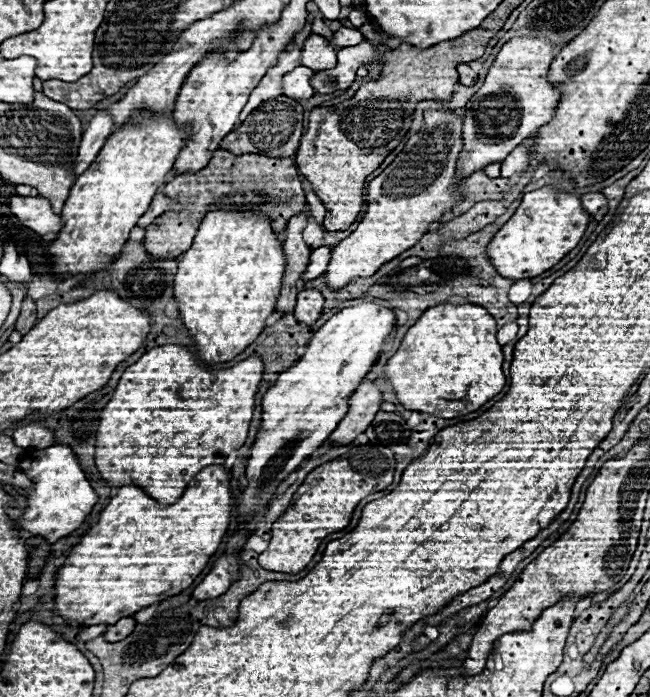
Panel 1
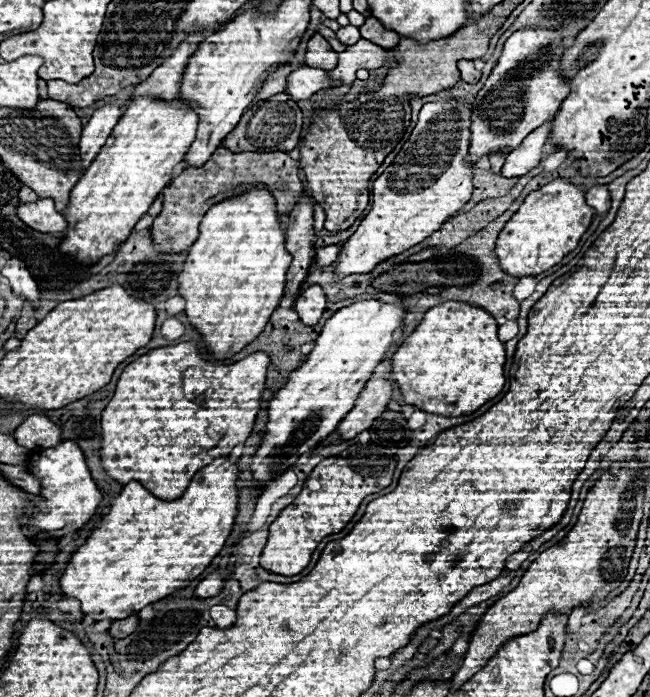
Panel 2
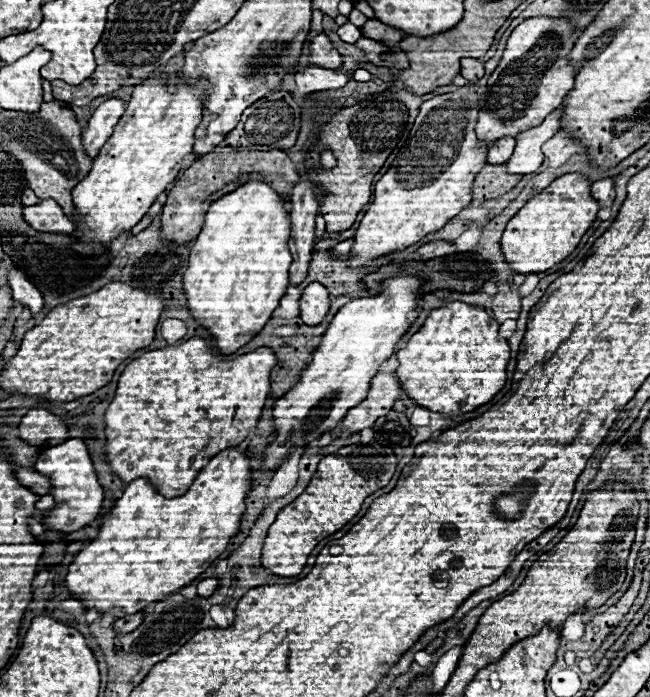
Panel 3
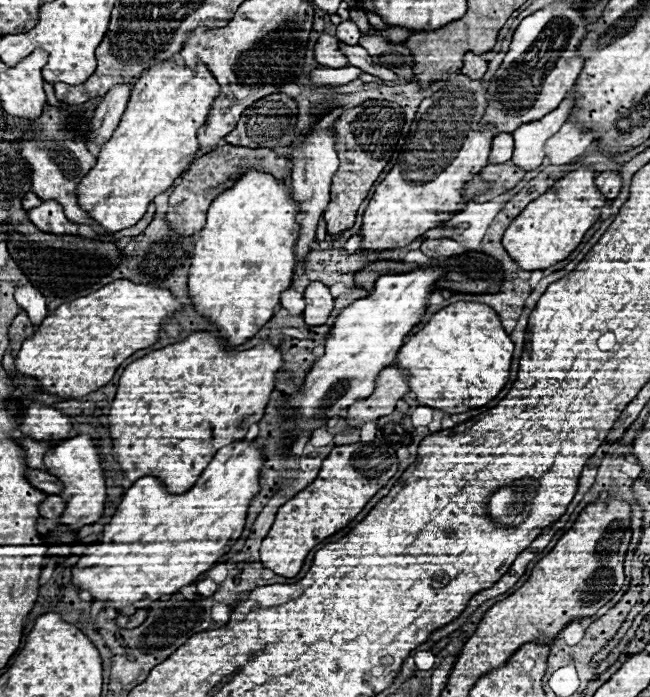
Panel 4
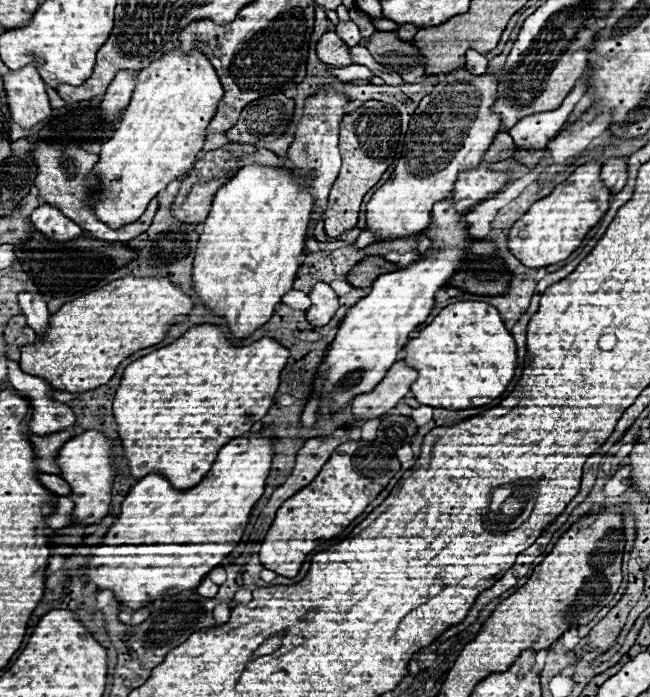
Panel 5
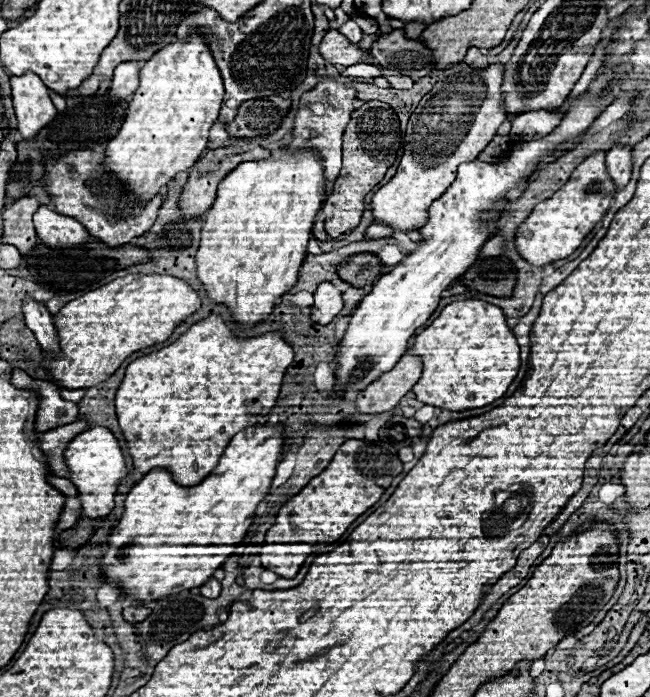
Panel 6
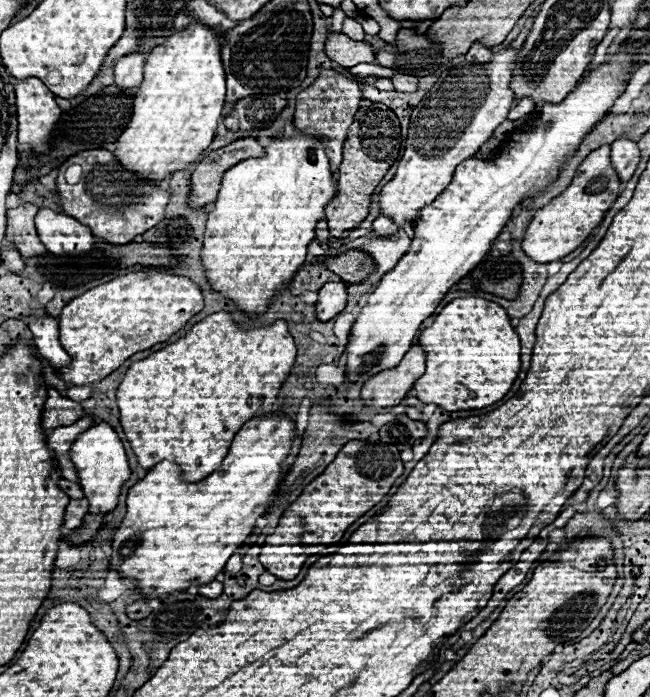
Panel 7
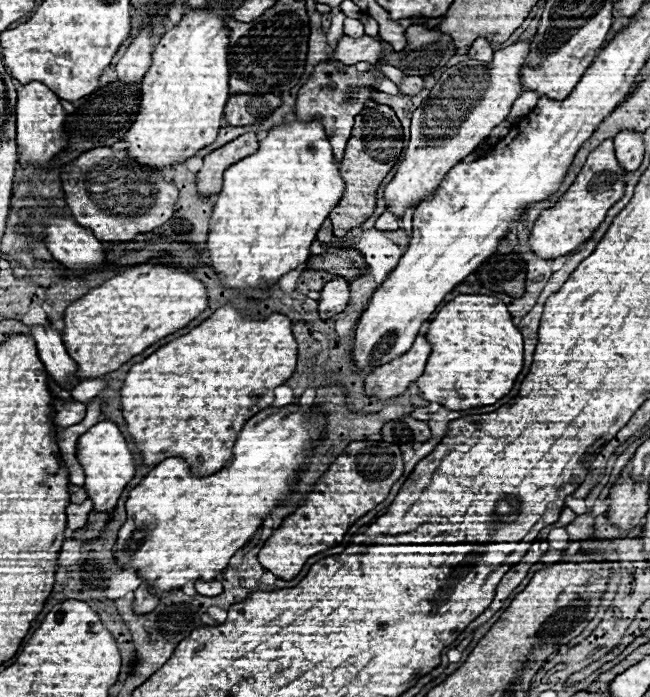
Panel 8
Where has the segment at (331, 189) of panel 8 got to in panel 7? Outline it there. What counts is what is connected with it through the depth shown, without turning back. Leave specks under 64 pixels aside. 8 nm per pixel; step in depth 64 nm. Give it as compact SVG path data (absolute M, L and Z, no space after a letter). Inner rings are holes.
M294 130L292 136L274 136L264 148L264 156L248 158L224 172L214 210L208 214L202 264L206 268L206 278L212 290L222 292L230 298L238 310L246 314L262 314L268 302L288 282L294 272L306 260L308 244L314 240L316 224L324 218L324 208L338 192L338 178L330 170L330 160L326 156L326 146L312 134Z

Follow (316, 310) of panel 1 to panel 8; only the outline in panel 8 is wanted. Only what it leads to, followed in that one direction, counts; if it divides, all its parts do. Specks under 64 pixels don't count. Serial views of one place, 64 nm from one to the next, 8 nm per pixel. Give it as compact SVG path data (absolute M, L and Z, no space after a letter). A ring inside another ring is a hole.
M342 276L330 280L324 284L322 292L320 292L320 316L324 318L332 318L340 312L344 312L344 308L350 302L350 290L348 290L348 280L344 280Z

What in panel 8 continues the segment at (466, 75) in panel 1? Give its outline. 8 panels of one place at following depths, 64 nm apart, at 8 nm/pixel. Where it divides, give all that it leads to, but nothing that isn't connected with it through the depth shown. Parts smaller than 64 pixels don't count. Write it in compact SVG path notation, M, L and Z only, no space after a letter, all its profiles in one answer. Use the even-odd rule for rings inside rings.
M476 38L474 44L468 50L468 56L474 58L474 60L480 60L480 62L492 60L492 54L494 54L494 50L492 50L492 46L486 38Z

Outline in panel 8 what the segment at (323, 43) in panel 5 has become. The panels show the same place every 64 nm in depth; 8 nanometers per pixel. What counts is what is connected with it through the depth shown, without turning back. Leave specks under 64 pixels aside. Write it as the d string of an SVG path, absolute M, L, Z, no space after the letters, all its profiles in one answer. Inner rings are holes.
M342 36L332 56L344 64L358 64L358 62L378 64L380 58L384 56L384 48L382 40L374 36L362 36L362 38Z

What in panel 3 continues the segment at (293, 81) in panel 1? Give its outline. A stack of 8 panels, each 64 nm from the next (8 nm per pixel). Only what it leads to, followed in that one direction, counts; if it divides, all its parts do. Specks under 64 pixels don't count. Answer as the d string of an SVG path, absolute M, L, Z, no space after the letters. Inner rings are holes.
M310 66L304 72L296 74L296 94L294 96L306 96L310 92L322 92L322 90L336 90L346 86L346 82L352 80L352 76L328 68Z

